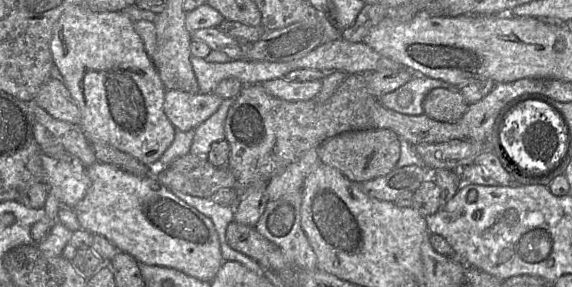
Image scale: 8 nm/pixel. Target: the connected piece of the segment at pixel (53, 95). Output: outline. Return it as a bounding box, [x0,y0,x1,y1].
[34,77,80,125]

